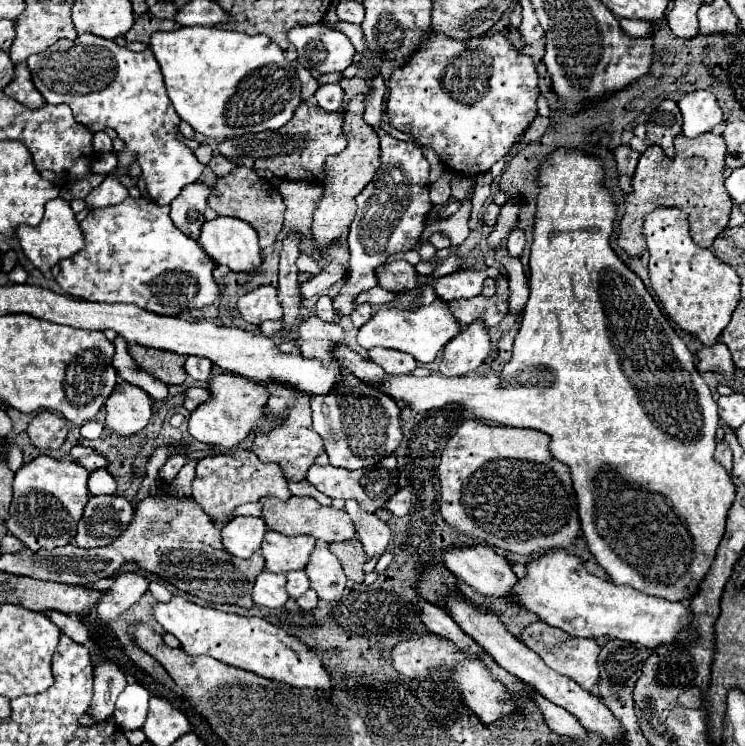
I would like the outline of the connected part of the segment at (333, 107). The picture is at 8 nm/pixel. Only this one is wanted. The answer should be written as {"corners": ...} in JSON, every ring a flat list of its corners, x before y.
{"corners":[[322,85,318,91,316,91,316,101,322,109,326,111,338,111,340,105,342,105,342,97,344,97,344,91,340,85]]}

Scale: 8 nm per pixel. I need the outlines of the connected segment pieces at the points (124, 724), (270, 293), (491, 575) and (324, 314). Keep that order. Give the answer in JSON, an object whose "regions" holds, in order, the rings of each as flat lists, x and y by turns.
{"regions":[[[128,683,120,693,114,709,114,721,122,729,140,729,146,721,150,693,140,683]],[[262,285,256,291,240,297,238,301,240,315,254,325,264,321,276,321,282,317,282,307,276,299,276,289,270,285]],[[474,545,474,547,468,547,468,549,454,549,454,551,448,551,444,555,444,565,458,577,462,579,464,583,468,583,474,591,478,591,480,595,484,597,502,597,506,601,514,601,514,595,512,595,512,589,518,581,516,573,512,571,512,565,502,557,498,555,492,547,486,547,486,545]],[[322,295,318,299,314,313,324,321,338,321,340,319,340,315,336,315,336,309,332,307,332,297,328,297,328,295]]]}

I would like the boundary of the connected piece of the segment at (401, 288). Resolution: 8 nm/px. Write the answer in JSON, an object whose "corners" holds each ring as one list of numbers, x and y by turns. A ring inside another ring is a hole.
{"corners":[[392,261,392,263,380,265,376,269,376,275,378,275,378,283,386,291,412,293,418,289,418,273,414,265,410,265,408,261]]}

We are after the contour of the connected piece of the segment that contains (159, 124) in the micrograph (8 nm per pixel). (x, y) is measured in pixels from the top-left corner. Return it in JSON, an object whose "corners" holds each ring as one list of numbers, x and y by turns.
{"corners":[[92,33,78,35,76,41,58,41,52,47,48,47,42,53,28,57,28,69,32,73,34,85,42,94,47,103,58,105,66,103,74,111,74,119,82,125,86,125,90,131,102,131,106,127,112,127,118,131,118,137,124,141,124,149,118,153,118,165,115,173,109,174,103,182,90,191,88,195,88,207,110,207,116,203,122,203,129,196,128,189,120,183,120,177,126,175,126,169,132,163,138,163,142,167,142,177,148,187,148,195,158,205,170,205,176,195,180,195,180,189,192,181,198,181,202,171,206,169,204,163,200,163,194,155,194,151,178,137,178,123,180,117,176,111,172,111,172,101,168,99,166,87,164,87,164,75,160,75,160,65,156,63,150,49,142,53,134,53,126,47,118,47,110,39,96,37]]}

